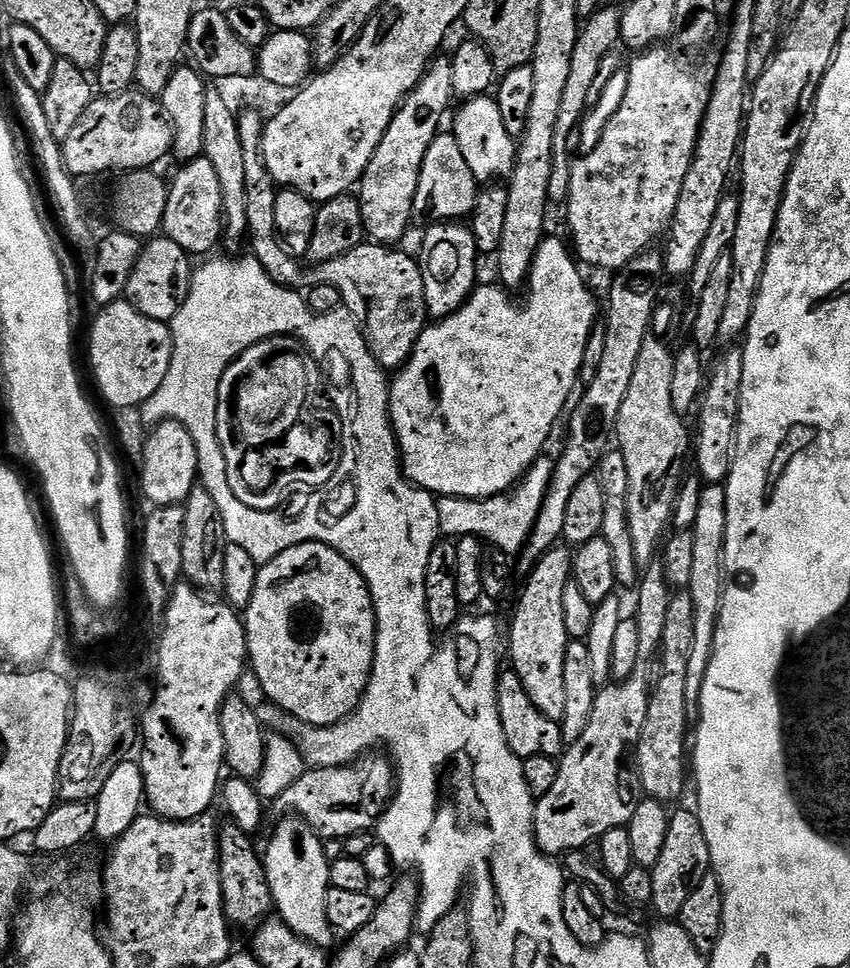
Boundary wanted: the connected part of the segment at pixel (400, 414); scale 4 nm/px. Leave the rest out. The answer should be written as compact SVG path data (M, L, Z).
M552 234L545 235L536 251L536 257L532 263L532 273L528 275L526 285L528 297L525 298L524 305L515 304L508 297L511 295L503 287L477 287L468 297L468 301L453 316L448 316L439 322L429 323L425 327L424 333L418 338L418 342L404 367L393 375L396 377L391 377L388 389L388 414L392 417L392 431L396 433L396 442L400 446L400 463L404 475L417 488L425 488L435 497L453 496L458 499L484 500L502 496L509 490L516 488L518 482L527 474L528 468L545 451L544 443L547 442L552 427L559 422L560 415L562 415L562 420L574 393L577 391L576 379L580 376L580 367L585 367L586 364L584 359L586 346L590 342L590 334L592 329L597 327L598 317L602 312L601 305L599 308L595 298L588 293L588 284L584 281L583 274L580 273L582 271L581 265L570 251L569 245L565 241L564 244Z

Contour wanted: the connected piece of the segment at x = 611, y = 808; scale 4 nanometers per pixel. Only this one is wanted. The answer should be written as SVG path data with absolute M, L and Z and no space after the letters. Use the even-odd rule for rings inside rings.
M640 670L628 680L609 683L597 691L586 730L559 757L557 778L550 792L535 801L532 828L545 857L560 858L566 852L587 849L591 840L599 841L606 830L625 827L632 819L634 804L624 797L620 763L624 751L636 745L642 734L649 695L650 680Z

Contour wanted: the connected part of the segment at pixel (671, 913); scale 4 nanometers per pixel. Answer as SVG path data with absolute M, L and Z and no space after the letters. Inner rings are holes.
M691 807L673 811L668 817L666 842L662 845L662 854L658 862L650 871L652 873L653 888L650 907L660 918L679 917L686 898L690 898L690 890L702 882L702 878L709 875L710 846L706 846L706 834L702 834L702 822Z

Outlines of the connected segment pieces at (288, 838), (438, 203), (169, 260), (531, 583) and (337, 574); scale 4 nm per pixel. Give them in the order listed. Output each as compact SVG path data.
M288 814L285 817L285 820L277 822L268 850L262 854L272 903L279 919L283 920L286 926L290 926L294 934L298 934L321 950L328 950L334 939L334 933L326 918L324 901L330 887L328 882L330 863L323 854L324 841L301 816Z
M441 131L430 142L430 150L426 150L426 158L422 158L422 174L418 174L418 190L414 194L413 213L427 222L460 222L471 217L476 205L476 193L478 182L474 174L470 174L470 166L466 166L466 157L462 155L462 149L458 147L455 135L451 131Z
M163 234L157 235L141 247L138 266L134 266L130 282L126 282L124 296L128 304L134 306L134 310L138 310L138 314L146 314L146 318L171 322L186 302L193 271L193 261L188 253L182 250L182 246L178 246L178 242L168 239Z
M557 546L530 569L512 616L512 633L508 636L508 648L512 651L511 671L518 674L530 702L534 702L546 718L557 722L566 708L562 666L570 637L562 618L562 594L572 580L572 557L567 547Z
M306 542L290 546L290 550L282 550L278 558L263 565L257 571L254 582L254 592L250 598L246 611L243 613L244 633L248 635L248 660L250 672L256 675L260 688L265 692L267 699L281 708L289 717L301 720L301 725L313 728L325 728L331 724L337 724L351 716L352 711L360 704L364 692L368 689L368 679L372 677L372 660L376 649L376 611L372 609L372 595L362 578L362 574L352 565L344 555L333 545L319 544L318 542Z

